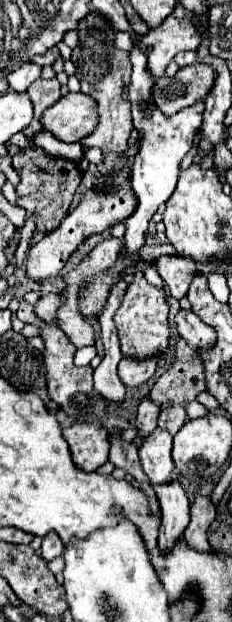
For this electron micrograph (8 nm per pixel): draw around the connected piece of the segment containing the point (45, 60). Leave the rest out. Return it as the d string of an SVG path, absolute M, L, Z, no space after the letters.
M52 47L52 49L48 49L46 53L42 53L42 55L38 55L38 57L32 57L30 61L36 63L36 65L40 65L40 67L44 67L44 65L52 65L58 57L60 57L60 51L58 51L56 47Z

